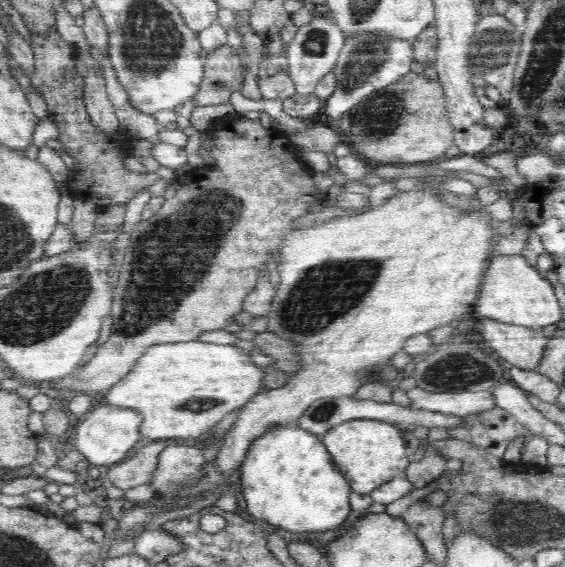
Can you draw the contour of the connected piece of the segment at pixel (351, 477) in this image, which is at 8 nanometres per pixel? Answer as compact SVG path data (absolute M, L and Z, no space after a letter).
M373 419L345 421L323 433L321 440L355 493L369 494L391 479L405 476L405 469L410 463L404 428L389 422Z

